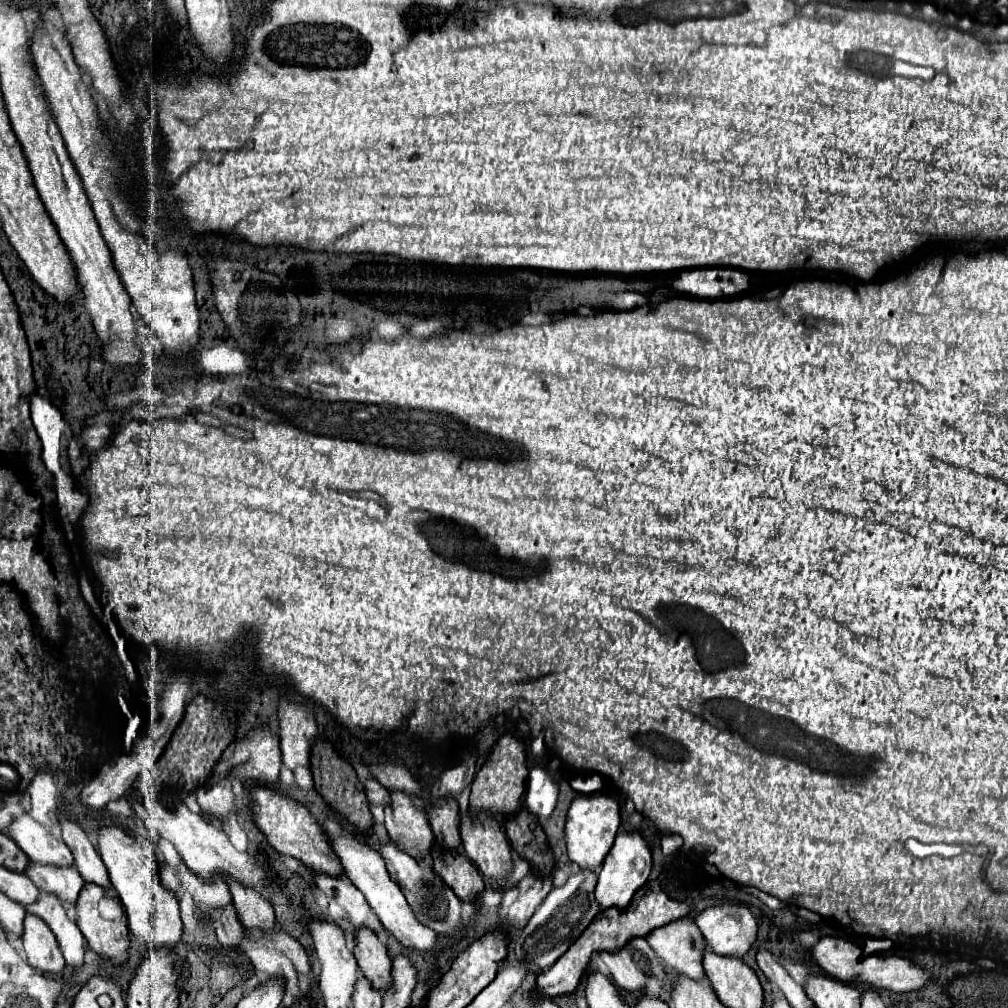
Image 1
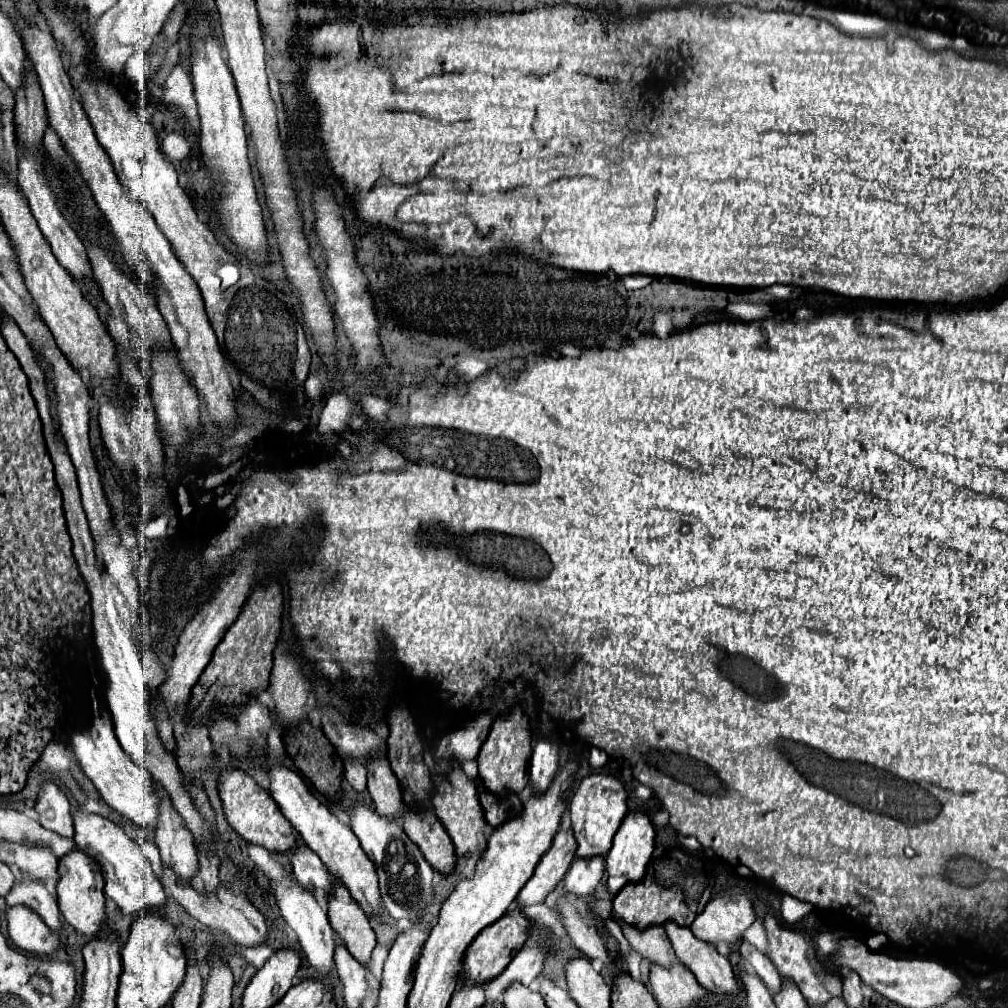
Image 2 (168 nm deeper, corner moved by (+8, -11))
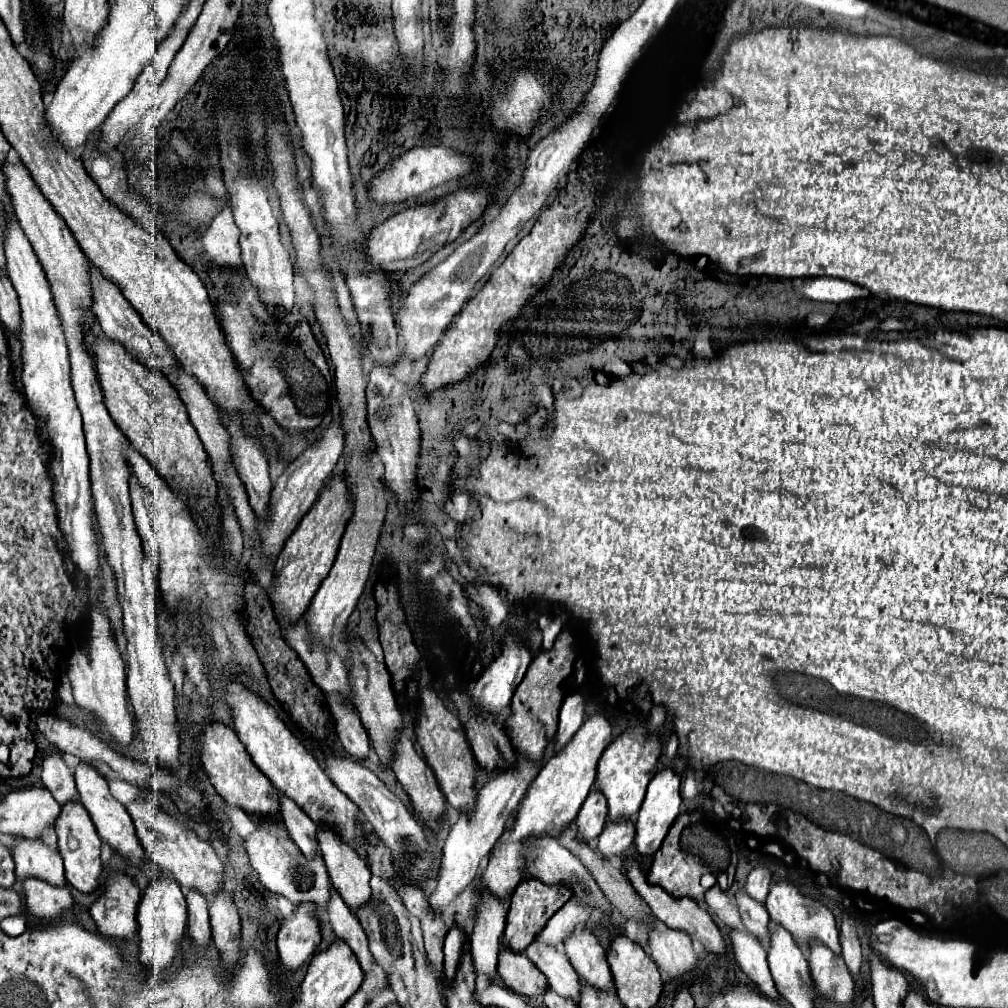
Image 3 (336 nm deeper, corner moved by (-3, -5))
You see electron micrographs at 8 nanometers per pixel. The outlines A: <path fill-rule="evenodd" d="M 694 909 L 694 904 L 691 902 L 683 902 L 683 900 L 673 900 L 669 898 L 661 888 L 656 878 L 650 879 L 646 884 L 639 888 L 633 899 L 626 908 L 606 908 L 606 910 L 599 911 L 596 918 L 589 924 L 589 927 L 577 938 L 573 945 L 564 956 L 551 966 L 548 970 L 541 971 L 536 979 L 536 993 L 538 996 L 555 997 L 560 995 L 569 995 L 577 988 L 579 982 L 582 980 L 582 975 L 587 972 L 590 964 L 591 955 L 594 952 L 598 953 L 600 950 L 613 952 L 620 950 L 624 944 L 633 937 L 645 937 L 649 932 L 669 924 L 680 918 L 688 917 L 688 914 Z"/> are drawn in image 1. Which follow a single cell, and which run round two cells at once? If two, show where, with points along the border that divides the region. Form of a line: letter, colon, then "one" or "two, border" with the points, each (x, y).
A: one

